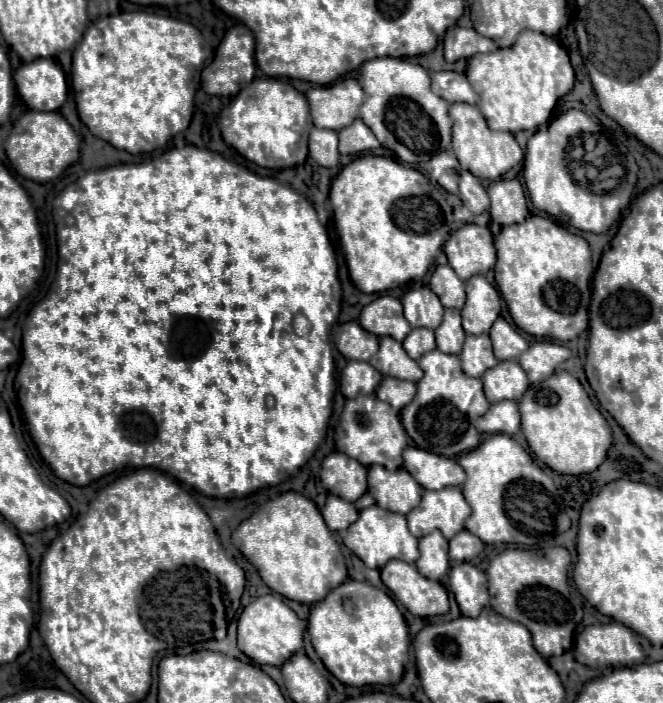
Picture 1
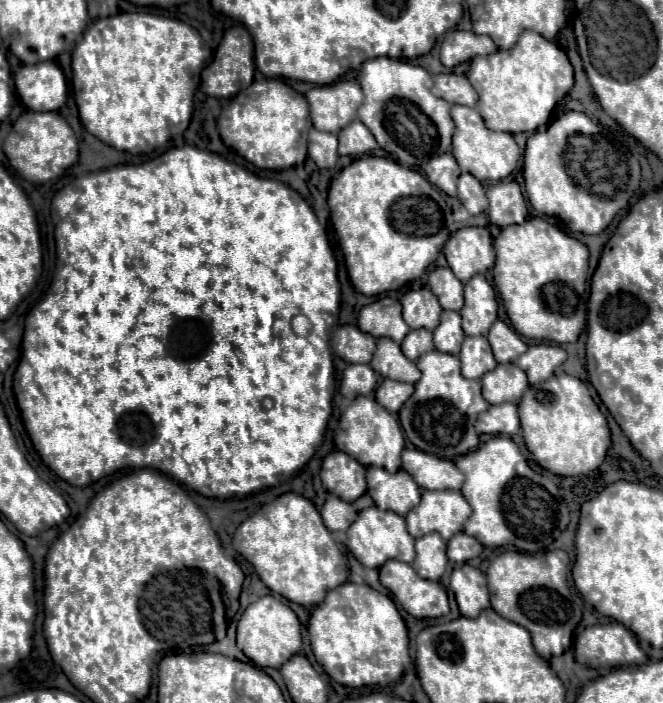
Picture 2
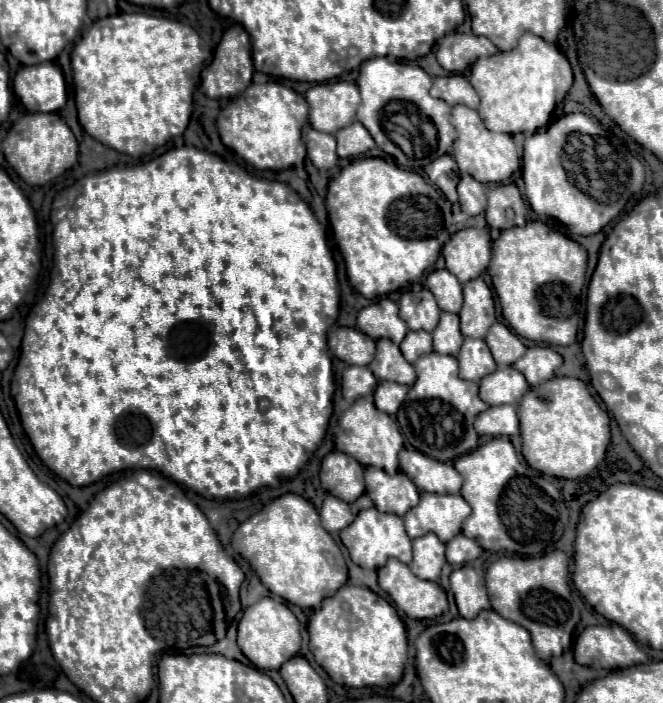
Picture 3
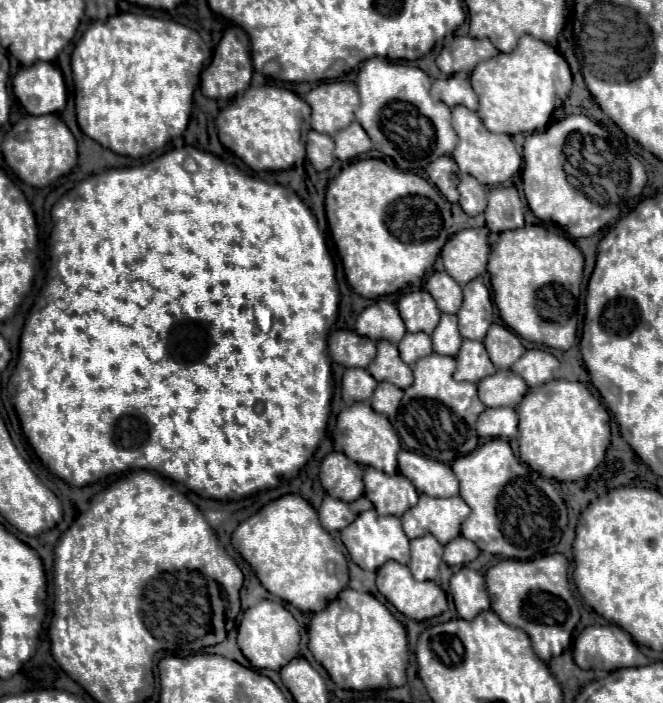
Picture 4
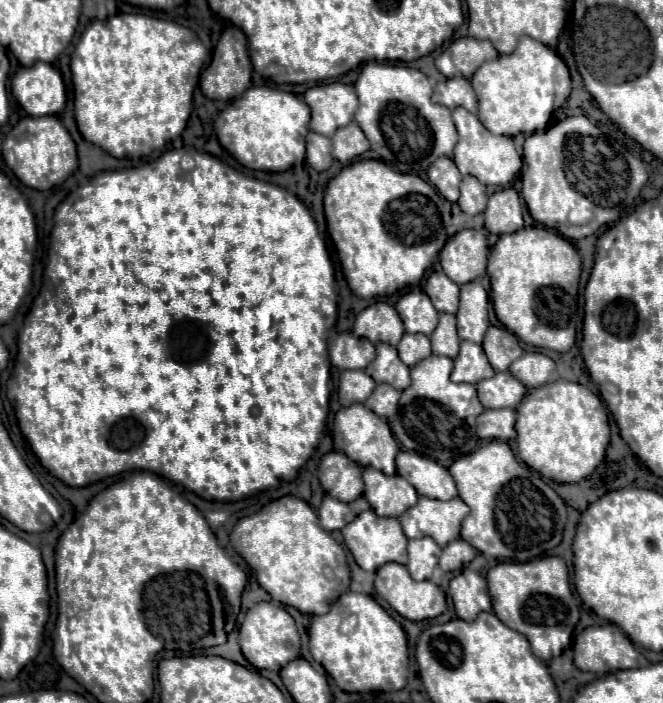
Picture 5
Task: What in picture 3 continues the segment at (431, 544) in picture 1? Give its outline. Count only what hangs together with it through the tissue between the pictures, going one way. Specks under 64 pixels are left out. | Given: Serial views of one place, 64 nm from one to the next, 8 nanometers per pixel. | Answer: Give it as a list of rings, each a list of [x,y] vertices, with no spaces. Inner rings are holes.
[[[436,534],[420,536],[412,542],[414,558],[410,564],[410,570],[420,580],[438,580],[440,570],[446,564],[444,560],[444,544],[438,540]]]

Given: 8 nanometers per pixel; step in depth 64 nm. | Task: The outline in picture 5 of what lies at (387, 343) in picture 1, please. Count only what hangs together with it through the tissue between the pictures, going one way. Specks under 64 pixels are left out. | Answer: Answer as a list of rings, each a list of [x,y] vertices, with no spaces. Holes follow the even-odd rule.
[[[376,344],[376,360],[366,368],[368,376],[376,382],[386,382],[398,392],[410,384],[410,368],[398,358],[398,352],[390,344]]]

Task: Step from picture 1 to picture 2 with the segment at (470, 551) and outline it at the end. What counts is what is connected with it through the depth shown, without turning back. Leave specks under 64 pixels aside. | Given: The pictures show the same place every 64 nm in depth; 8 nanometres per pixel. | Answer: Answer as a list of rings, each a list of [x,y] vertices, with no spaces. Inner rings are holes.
[[[458,532],[452,540],[448,540],[450,562],[462,564],[462,562],[468,562],[468,560],[476,558],[480,552],[482,552],[482,544],[476,538],[472,538],[464,532]]]

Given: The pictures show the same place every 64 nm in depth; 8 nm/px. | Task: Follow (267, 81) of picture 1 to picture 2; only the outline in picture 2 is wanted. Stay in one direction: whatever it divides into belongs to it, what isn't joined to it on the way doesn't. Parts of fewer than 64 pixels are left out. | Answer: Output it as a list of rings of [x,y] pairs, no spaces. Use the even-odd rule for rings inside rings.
[[[264,80],[250,84],[240,92],[218,118],[218,130],[226,146],[238,150],[250,164],[266,170],[292,168],[306,160],[308,102],[282,80]]]

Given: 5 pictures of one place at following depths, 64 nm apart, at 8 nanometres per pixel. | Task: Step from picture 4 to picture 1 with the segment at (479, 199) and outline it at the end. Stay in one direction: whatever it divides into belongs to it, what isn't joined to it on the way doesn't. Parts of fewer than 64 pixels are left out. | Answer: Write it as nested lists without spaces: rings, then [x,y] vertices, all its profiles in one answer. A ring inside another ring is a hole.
[[[470,172],[460,174],[460,192],[458,192],[458,196],[464,202],[464,206],[470,208],[472,214],[482,214],[490,208],[490,200],[488,200],[488,194],[486,194],[484,186]]]

